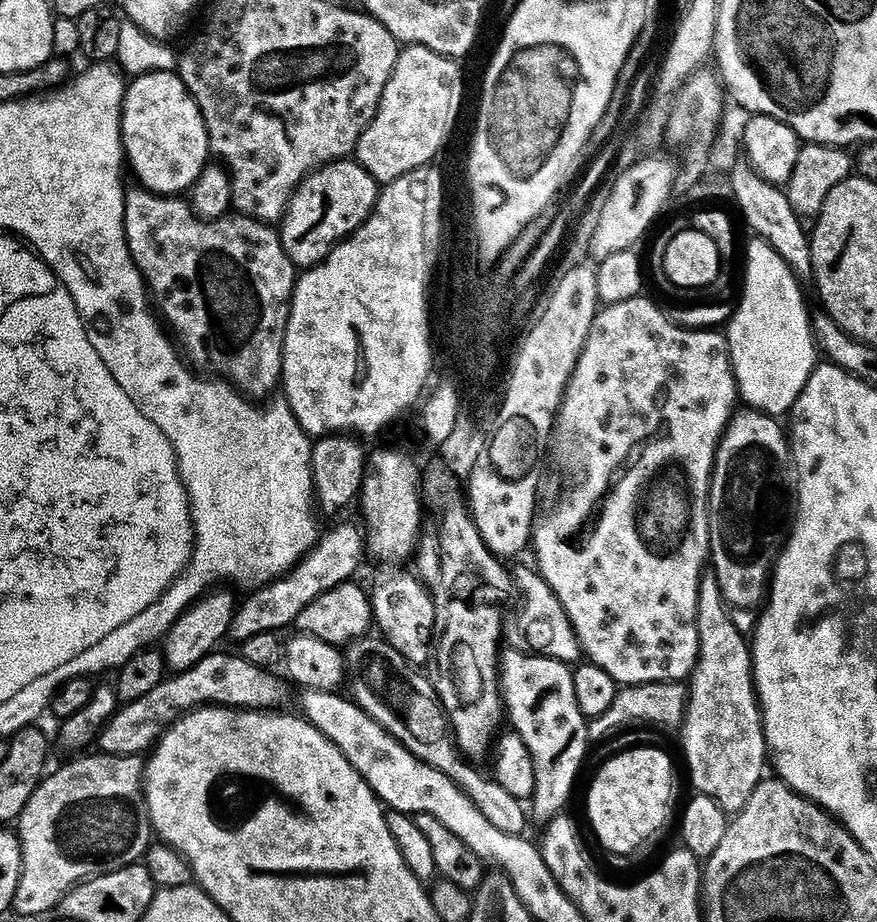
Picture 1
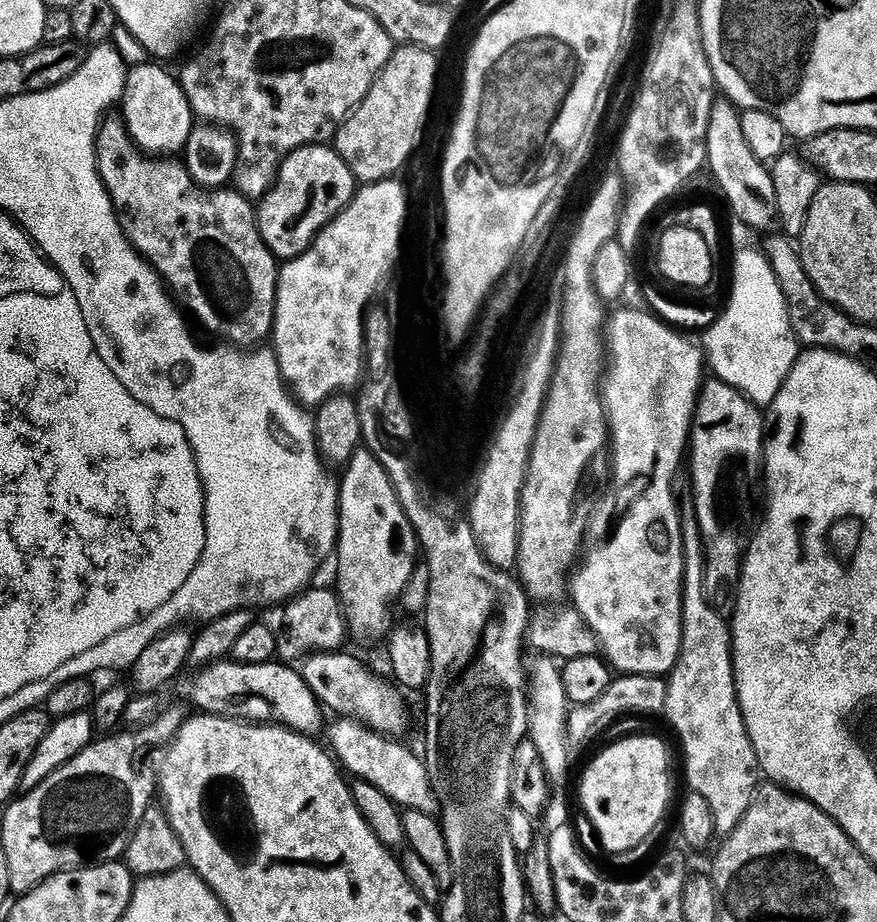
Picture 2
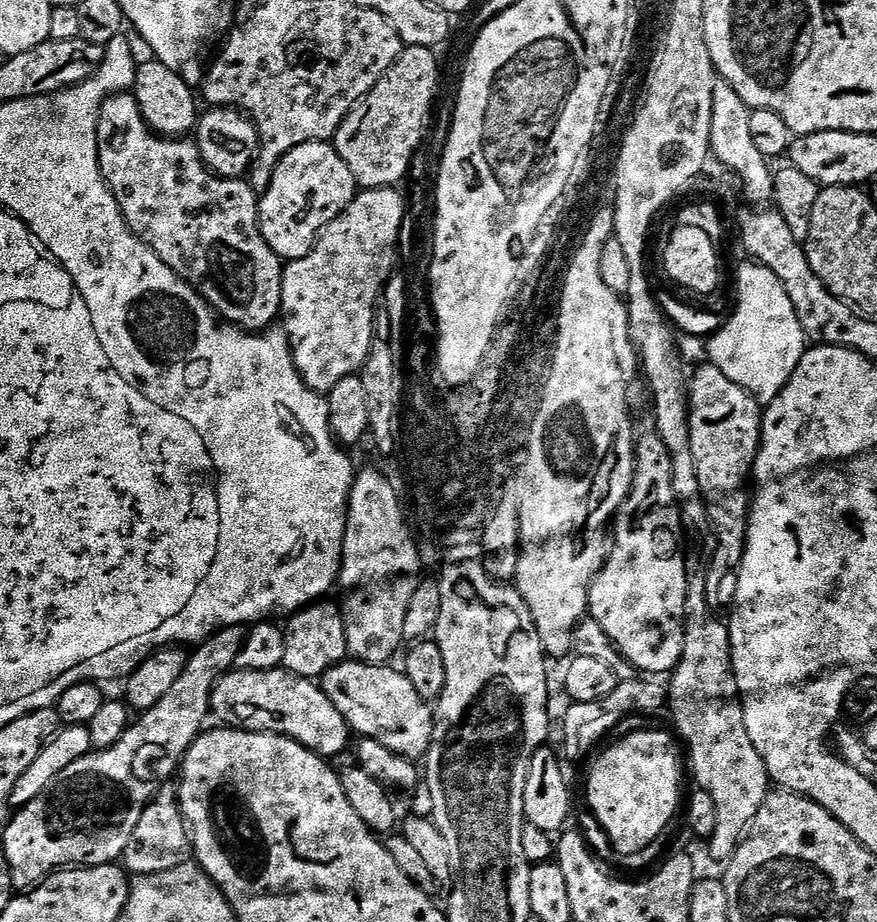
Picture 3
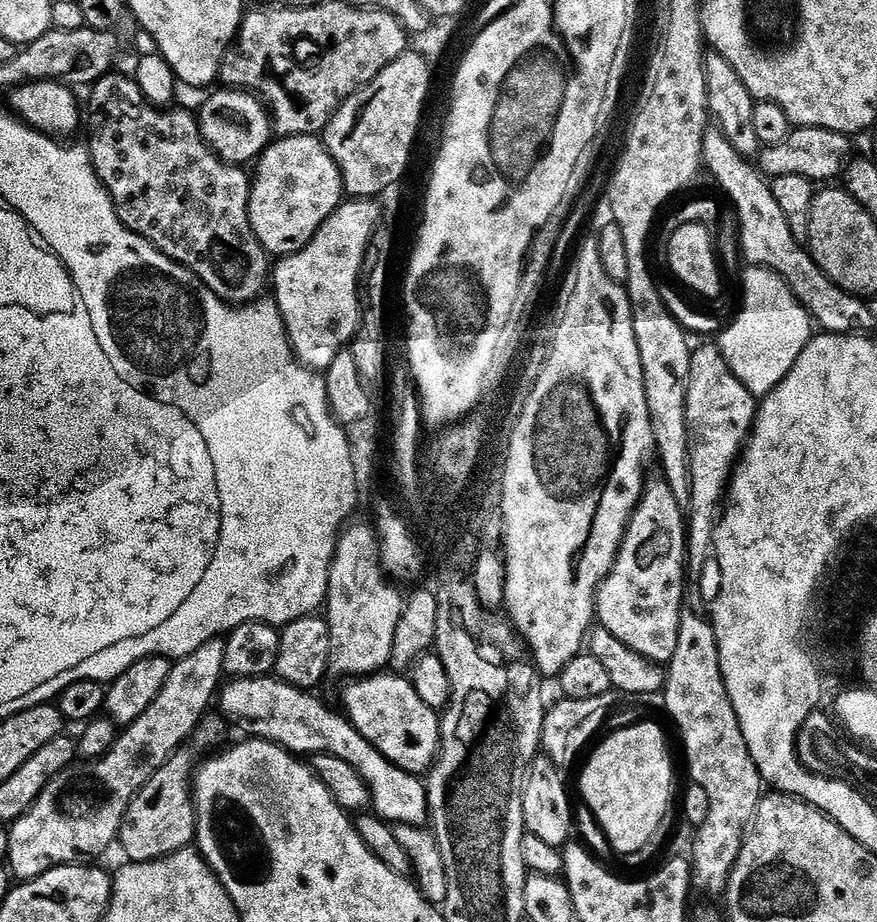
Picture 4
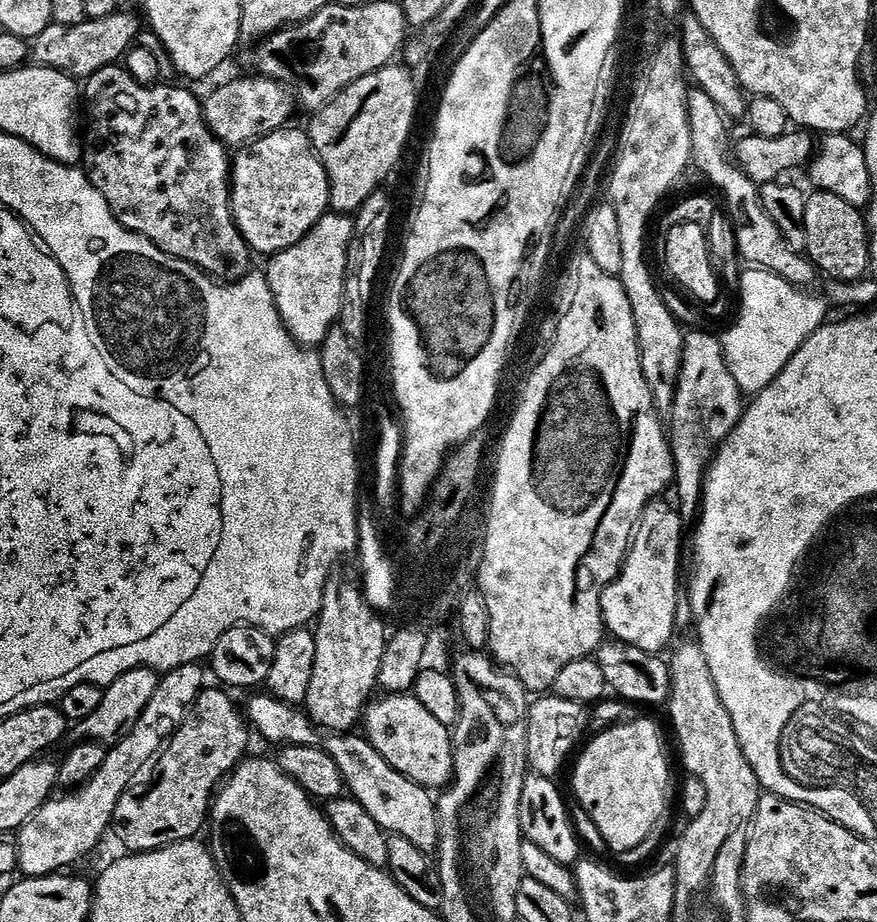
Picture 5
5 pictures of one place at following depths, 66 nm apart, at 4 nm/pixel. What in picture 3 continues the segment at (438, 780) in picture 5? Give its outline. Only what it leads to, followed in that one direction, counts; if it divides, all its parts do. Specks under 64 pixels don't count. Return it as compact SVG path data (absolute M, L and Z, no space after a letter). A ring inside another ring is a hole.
M345 658L325 669L318 683L357 737L378 742L386 750L416 762L432 744L434 714L418 690L414 690L410 678L399 667L392 667Z

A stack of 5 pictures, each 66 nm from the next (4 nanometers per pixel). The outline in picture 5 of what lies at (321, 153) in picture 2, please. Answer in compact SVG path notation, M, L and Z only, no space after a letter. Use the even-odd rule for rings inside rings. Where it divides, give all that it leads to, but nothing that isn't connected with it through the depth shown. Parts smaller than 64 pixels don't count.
M292 127L245 144L232 160L232 213L256 254L275 254L301 242L330 208L328 175L312 149L312 139L303 127Z

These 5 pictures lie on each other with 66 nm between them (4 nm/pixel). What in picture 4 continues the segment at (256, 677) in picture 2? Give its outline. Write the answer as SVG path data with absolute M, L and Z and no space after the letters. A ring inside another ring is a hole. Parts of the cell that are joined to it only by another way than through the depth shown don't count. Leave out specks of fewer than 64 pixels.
M275 675L242 678L241 680L229 679L227 683L218 692L218 704L220 702L218 712L229 725L240 723L241 730L248 732L244 734L249 737L269 740L272 744L277 744L280 748L285 748L288 752L299 754L304 758L311 758L322 752L330 754L334 758L342 758L342 762L350 762L350 766L354 766L354 770L358 772L362 782L366 782L368 793L372 795L371 807L381 820L386 820L393 826L398 824L424 826L429 823L428 790L425 781L419 775L402 770L390 763L370 741L362 738L362 734L352 725L352 721L348 719L347 715L341 714L339 711L336 713L334 709L327 708L316 697L316 694L303 688L295 688Z

